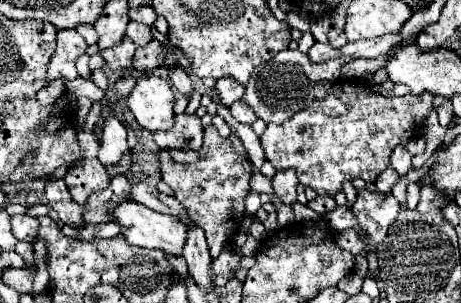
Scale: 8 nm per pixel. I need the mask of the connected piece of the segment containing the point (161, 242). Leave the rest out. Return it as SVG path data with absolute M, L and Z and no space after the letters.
M123 201L119 205L109 203L105 209L113 217L113 221L121 227L121 235L125 237L125 241L129 241L129 245L161 249L169 255L181 255L181 249L187 239L187 231L185 225L177 221L177 217L169 217L167 213L153 213L153 209L135 201Z

